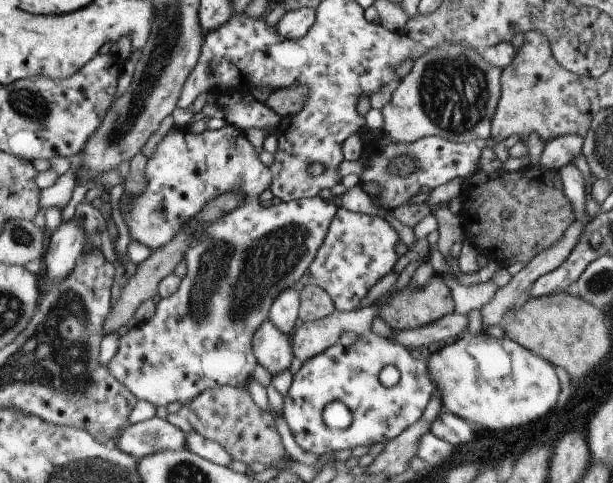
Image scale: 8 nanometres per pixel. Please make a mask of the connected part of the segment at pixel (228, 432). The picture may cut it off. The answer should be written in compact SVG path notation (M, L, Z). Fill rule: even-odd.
M245 385L240 386L218 386L214 389L202 392L192 404L186 405L187 411L184 413L186 419L193 427L194 431L201 433L208 439L217 441L226 451L231 453L234 460L244 462L246 465L252 461L259 461L267 467L282 467L288 457L286 456L286 447L284 441L276 429L274 417L270 411L259 407L256 400L250 395Z

